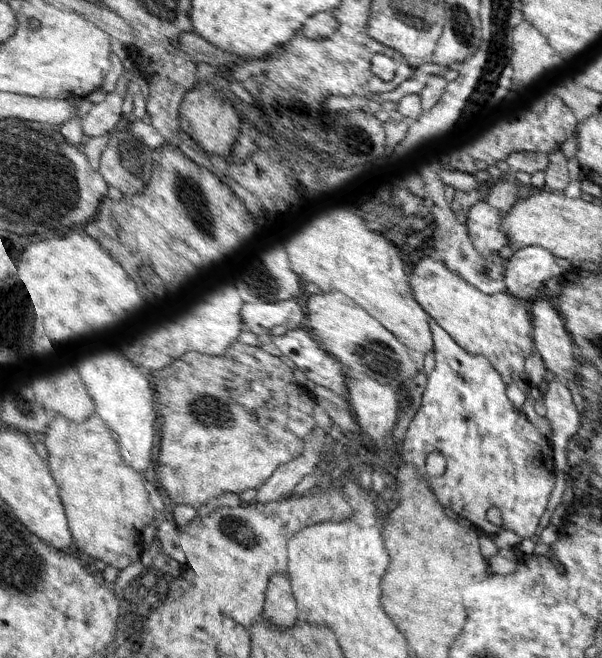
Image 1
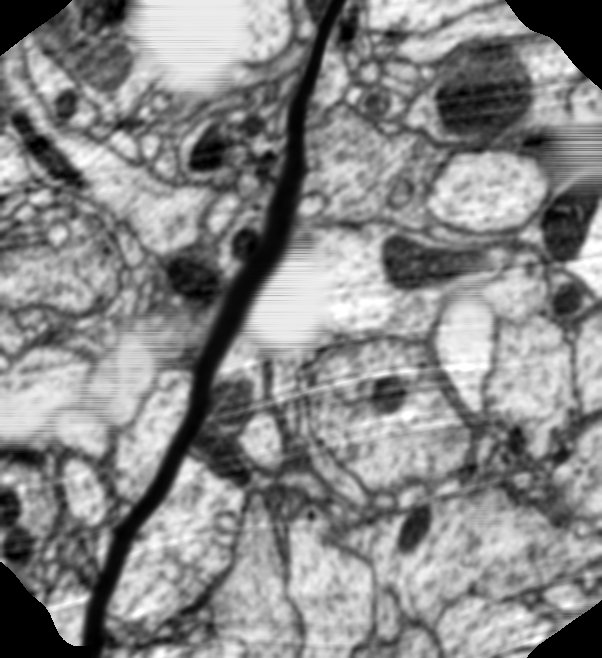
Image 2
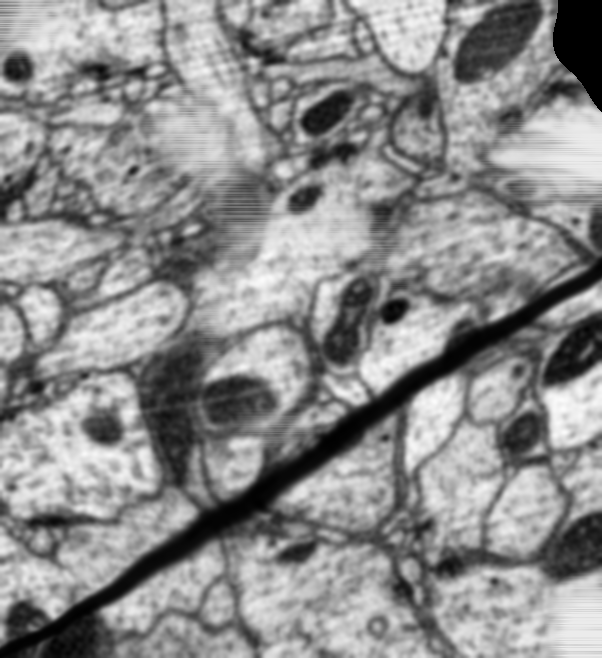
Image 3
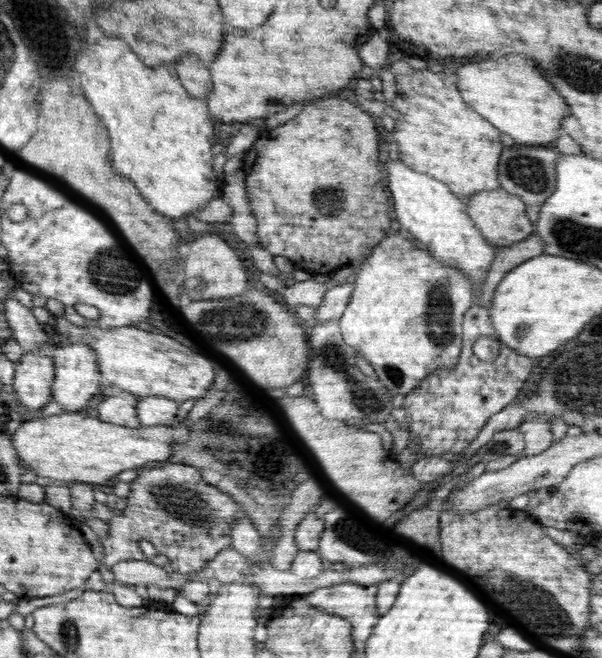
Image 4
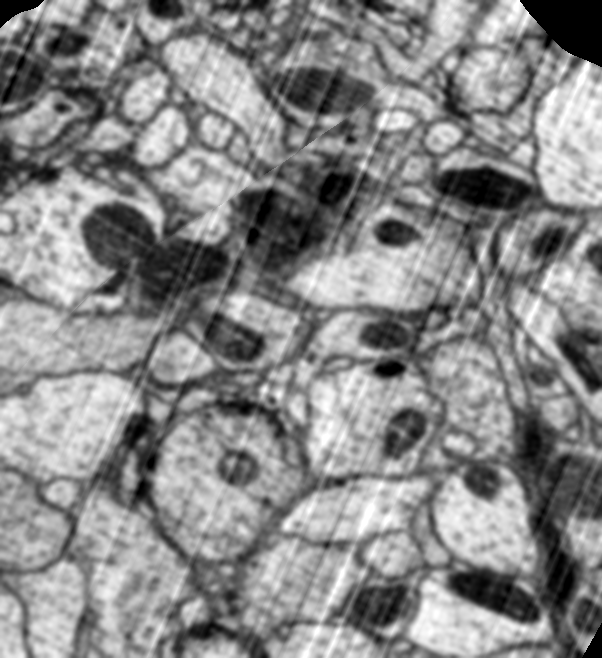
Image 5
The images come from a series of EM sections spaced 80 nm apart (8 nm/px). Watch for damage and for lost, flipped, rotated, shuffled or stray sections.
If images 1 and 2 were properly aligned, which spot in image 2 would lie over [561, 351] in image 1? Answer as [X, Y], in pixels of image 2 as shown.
[83, 520]

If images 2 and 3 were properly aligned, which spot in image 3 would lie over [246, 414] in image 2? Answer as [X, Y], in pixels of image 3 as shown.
[230, 432]

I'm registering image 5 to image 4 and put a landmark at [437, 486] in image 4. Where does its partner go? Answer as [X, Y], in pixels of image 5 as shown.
[497, 310]

